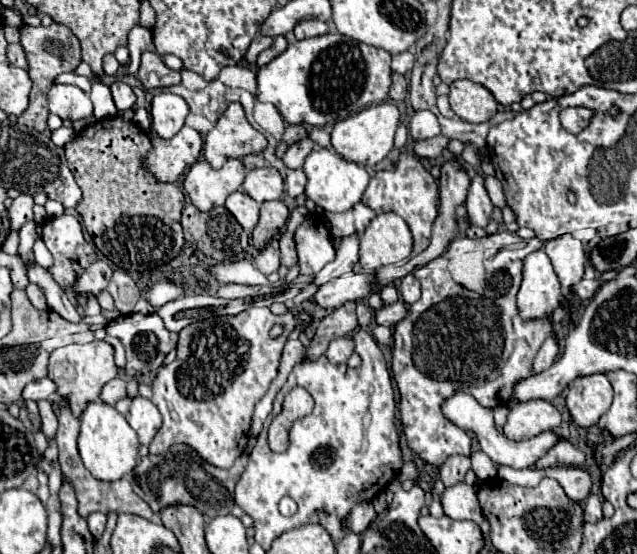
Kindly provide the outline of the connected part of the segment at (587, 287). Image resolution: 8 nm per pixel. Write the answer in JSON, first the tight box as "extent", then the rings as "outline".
{"extent":[572,270,618,300],"outline":[[[608,270],[604,274],[600,274],[598,278],[594,280],[580,280],[578,284],[572,286],[572,294],[578,298],[578,300],[590,300],[594,296],[594,292],[604,284],[604,282],[610,282],[618,276],[616,270]]]}

